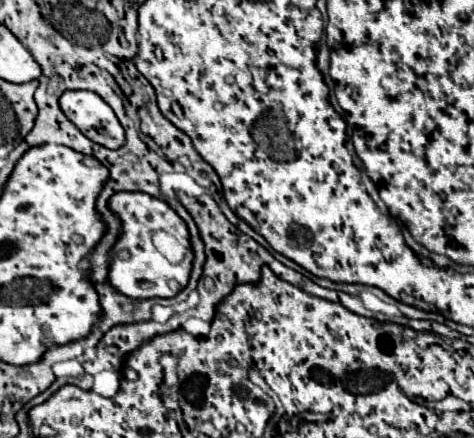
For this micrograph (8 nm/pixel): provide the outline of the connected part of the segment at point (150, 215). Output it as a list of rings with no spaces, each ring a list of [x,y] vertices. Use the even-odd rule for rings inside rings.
[[[116,192],[108,200],[108,208],[122,222],[116,244],[110,250],[110,266],[108,266],[108,284],[128,296],[128,298],[172,298],[176,296],[190,278],[192,270],[192,248],[188,242],[188,228],[180,220],[180,216],[160,198],[152,198],[144,192]],[[156,230],[164,230],[178,238],[178,242],[186,242],[186,256],[180,264],[170,264],[162,252],[156,250],[152,242],[152,234]]]

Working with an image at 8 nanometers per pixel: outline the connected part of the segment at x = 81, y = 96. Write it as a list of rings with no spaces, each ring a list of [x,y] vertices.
[[[68,90],[58,100],[64,114],[104,114],[104,100],[88,90]]]

